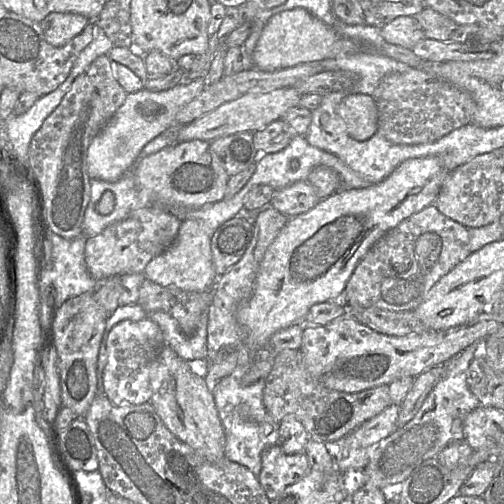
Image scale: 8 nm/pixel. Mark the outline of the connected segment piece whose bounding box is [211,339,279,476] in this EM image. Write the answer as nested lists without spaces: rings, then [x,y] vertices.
[[[246,339],[244,345],[235,346],[234,350],[237,352],[235,369],[229,376],[219,380],[211,393],[225,433],[225,457],[246,467],[255,476],[259,476],[263,451],[278,442],[279,423],[268,413],[263,403],[265,379],[249,385],[243,384],[242,378],[255,358],[254,347]]]

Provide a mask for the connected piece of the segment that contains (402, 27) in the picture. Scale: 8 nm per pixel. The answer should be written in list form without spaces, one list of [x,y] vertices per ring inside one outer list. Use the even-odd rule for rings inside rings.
[[[399,16],[381,27],[384,40],[390,44],[412,49],[425,34],[414,16]]]

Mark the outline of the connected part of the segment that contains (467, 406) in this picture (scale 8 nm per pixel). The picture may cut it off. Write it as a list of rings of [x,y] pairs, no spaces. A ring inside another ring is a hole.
[[[484,339],[472,343],[446,362],[445,375],[426,396],[415,416],[370,448],[369,461],[363,469],[366,474],[365,485],[370,483],[382,490],[386,486],[402,484],[422,462],[437,457],[450,442],[464,438],[464,418],[480,406],[479,400],[468,388],[466,373],[477,347],[481,344],[484,344]]]

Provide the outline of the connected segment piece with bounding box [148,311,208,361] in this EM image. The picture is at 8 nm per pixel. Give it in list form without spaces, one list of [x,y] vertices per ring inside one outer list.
[[[152,312],[148,314],[148,317],[160,327],[166,345],[181,359],[185,361],[206,359],[208,333],[207,315],[202,314],[194,334],[189,337],[182,333],[176,319],[166,312]]]

